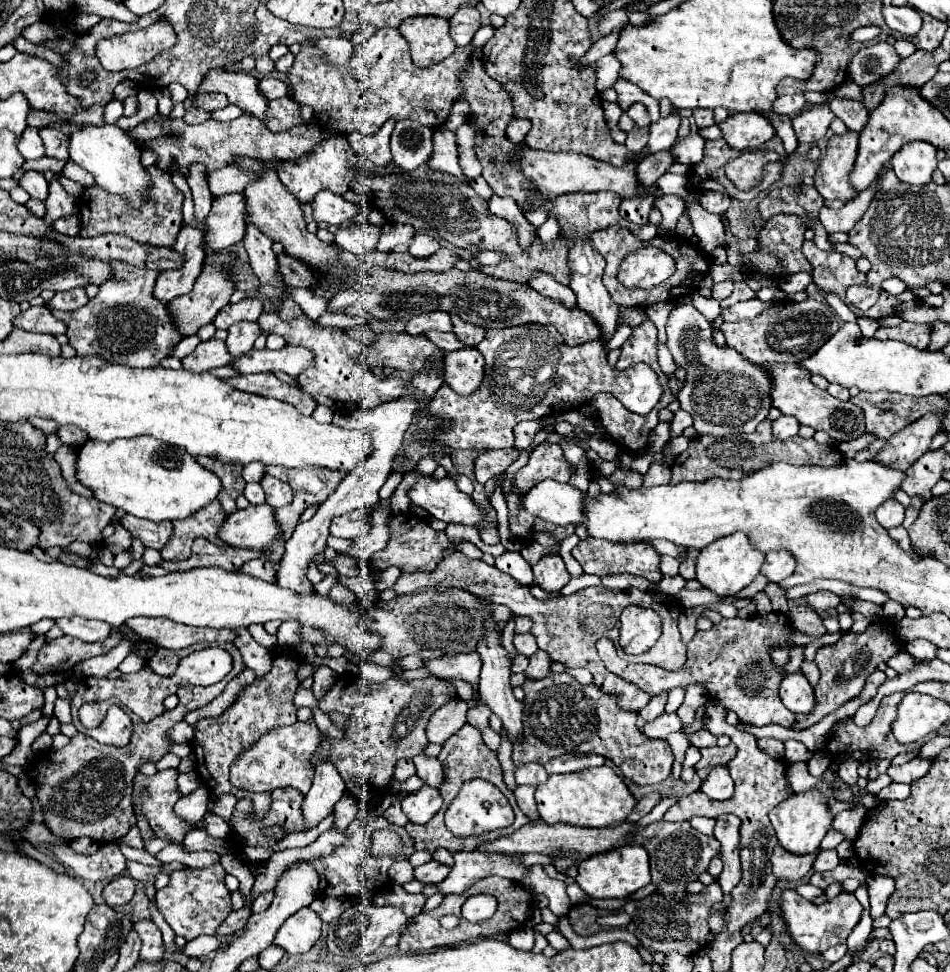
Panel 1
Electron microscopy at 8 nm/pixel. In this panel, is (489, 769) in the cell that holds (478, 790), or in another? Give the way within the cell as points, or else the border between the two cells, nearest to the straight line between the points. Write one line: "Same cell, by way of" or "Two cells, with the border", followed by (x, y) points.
Two cells, with the border (451, 803), (459, 789), (463, 786), (463, 783), (466, 783), (468, 780), (480, 779), (492, 783), (505, 795), (509, 805), (512, 807), (512, 812)

